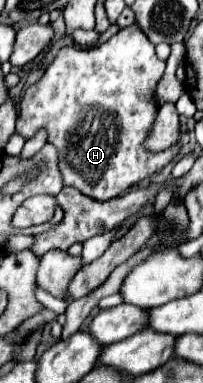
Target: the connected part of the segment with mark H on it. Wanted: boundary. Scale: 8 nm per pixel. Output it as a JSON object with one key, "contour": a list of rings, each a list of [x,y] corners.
{"contour":[[[136,24],[122,28],[110,40],[92,50],[76,50],[74,46],[64,46],[54,62],[46,68],[44,76],[26,90],[20,102],[16,130],[26,138],[32,138],[40,126],[48,130],[48,142],[52,142],[60,152],[60,172],[64,176],[64,186],[72,186],[82,194],[88,194],[88,198],[96,198],[98,202],[116,198],[126,190],[136,188],[152,174],[160,172],[180,152],[178,142],[162,152],[150,152],[144,146],[158,116],[158,104],[154,96],[164,68],[166,62],[156,56],[154,44],[144,38],[142,30]]]}

